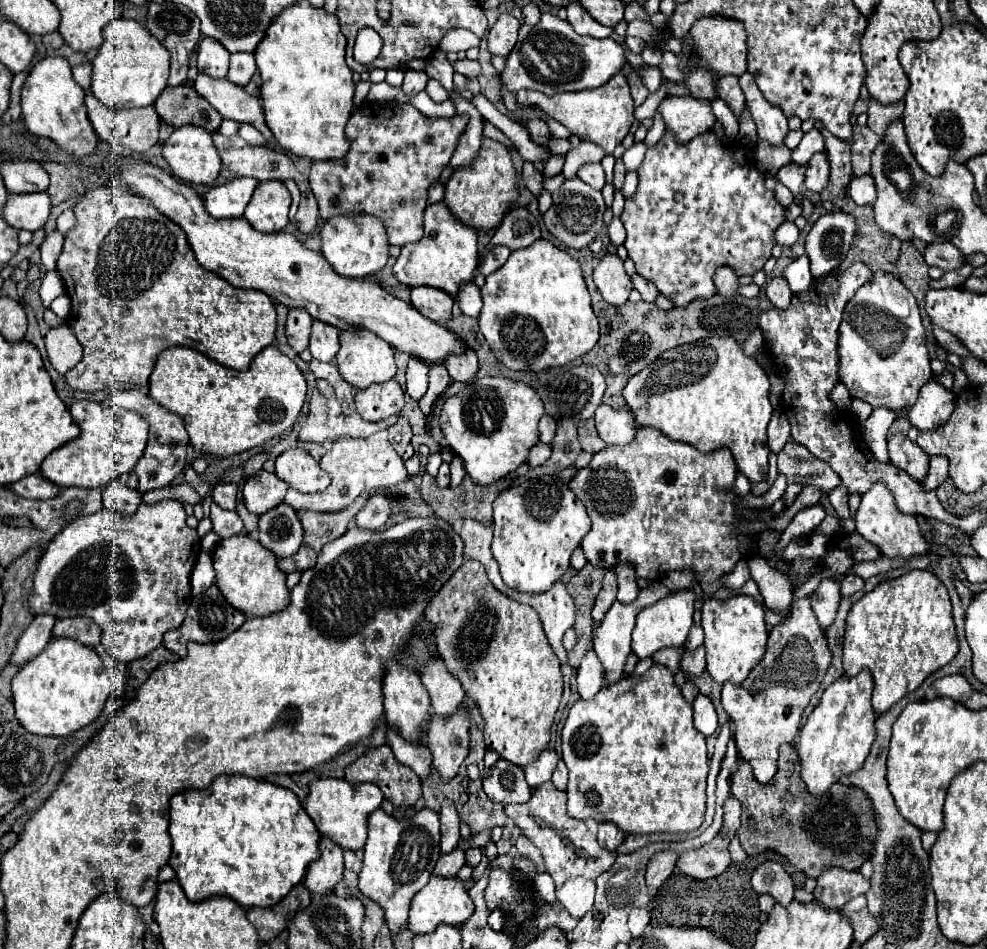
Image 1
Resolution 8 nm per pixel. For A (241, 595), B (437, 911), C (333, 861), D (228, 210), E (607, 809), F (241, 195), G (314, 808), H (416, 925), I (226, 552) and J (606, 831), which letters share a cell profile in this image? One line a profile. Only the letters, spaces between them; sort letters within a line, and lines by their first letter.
A I
B H
C
D F
E
G
J

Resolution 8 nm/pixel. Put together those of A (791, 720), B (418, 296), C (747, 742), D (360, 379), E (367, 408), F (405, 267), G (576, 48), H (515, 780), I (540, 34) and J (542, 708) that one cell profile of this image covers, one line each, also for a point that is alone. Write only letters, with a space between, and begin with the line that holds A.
A C
B
D
E
F
G I
H
J

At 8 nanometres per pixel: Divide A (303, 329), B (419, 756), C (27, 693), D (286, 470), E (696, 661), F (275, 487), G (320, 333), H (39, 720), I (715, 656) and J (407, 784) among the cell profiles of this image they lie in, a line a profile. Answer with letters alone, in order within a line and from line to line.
A
B
C H
D
E
F
G
I
J

